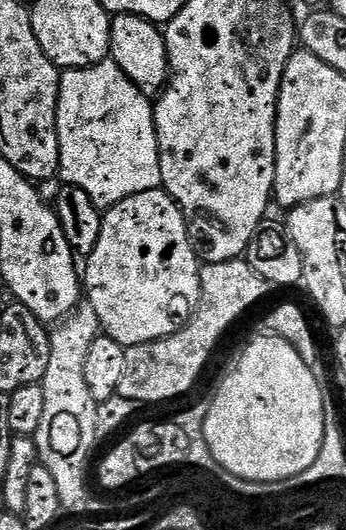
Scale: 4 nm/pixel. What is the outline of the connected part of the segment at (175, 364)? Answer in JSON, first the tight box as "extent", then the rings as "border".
{"extent":[118,259,268,403],"border":[[[235,259],[224,263],[206,263],[201,266],[202,294],[198,309],[180,331],[164,339],[131,345],[126,350],[124,375],[120,378],[118,396],[139,403],[145,401],[170,401],[182,397],[198,381],[198,376],[206,369],[214,348],[222,341],[222,336],[268,292],[266,280],[245,259]]]}

